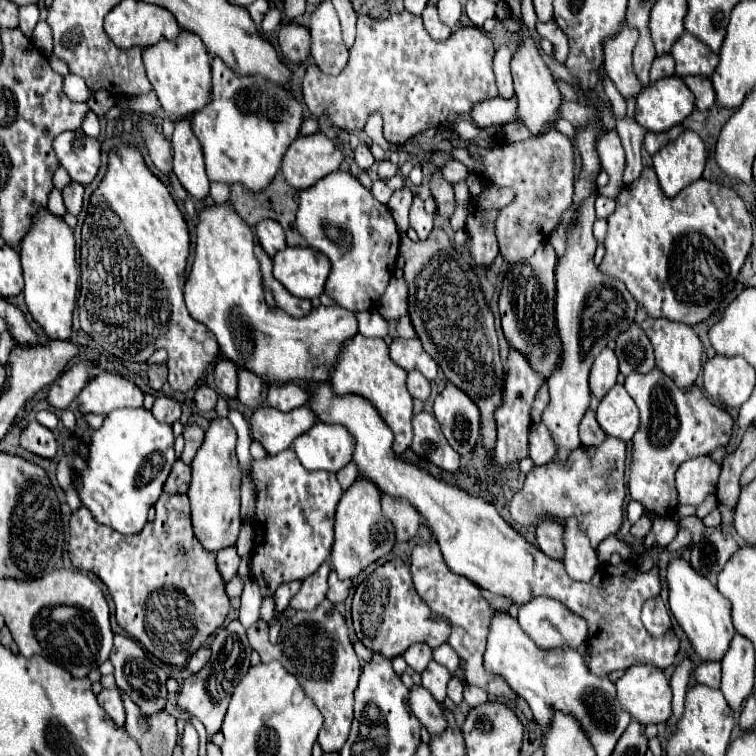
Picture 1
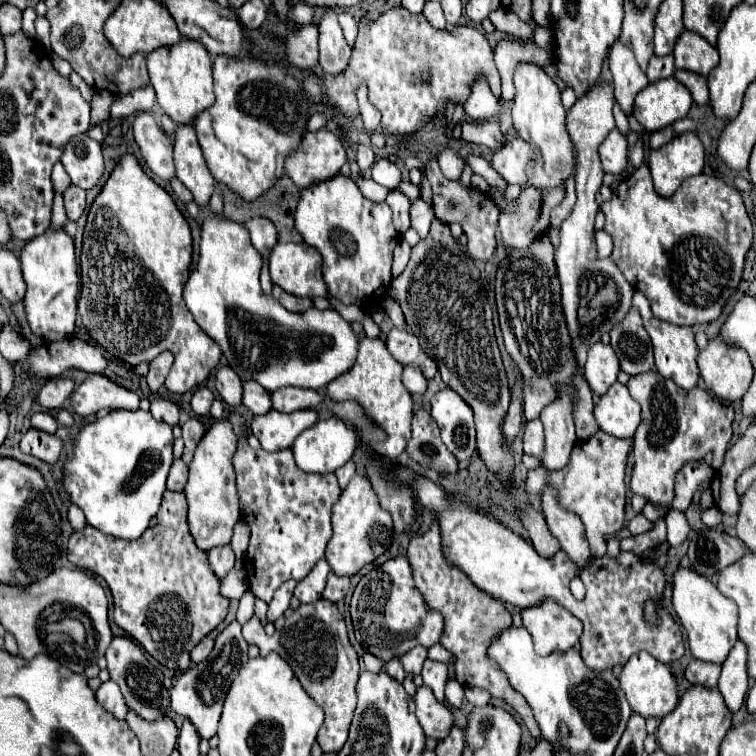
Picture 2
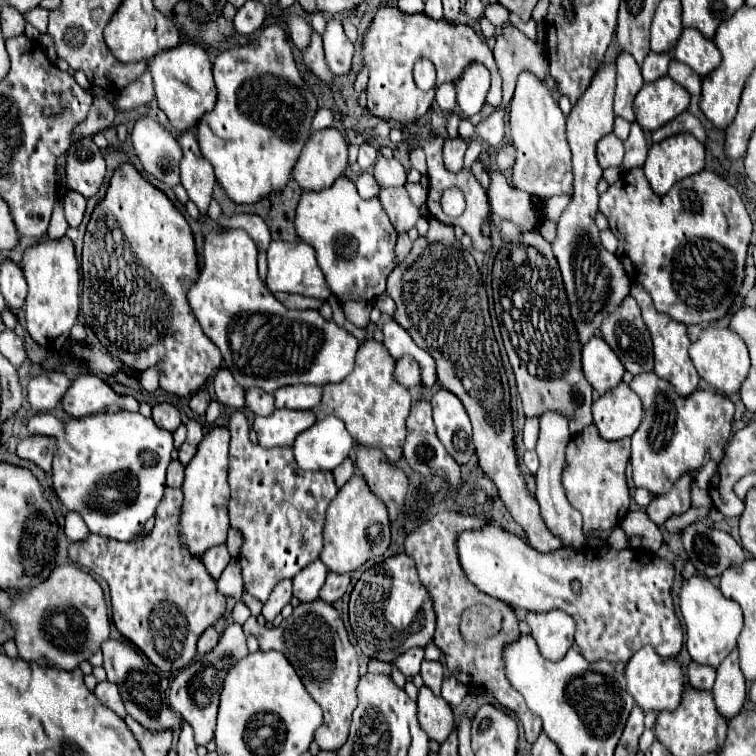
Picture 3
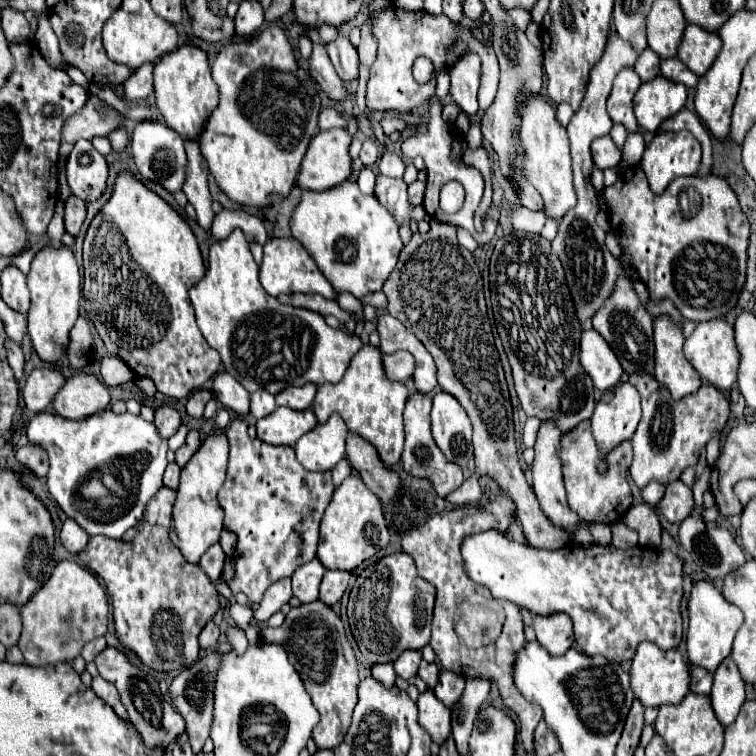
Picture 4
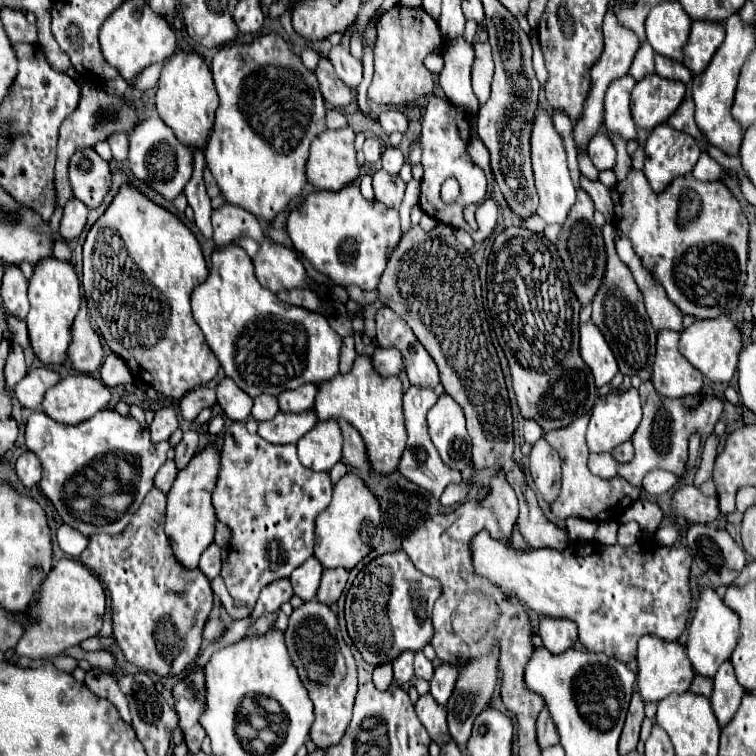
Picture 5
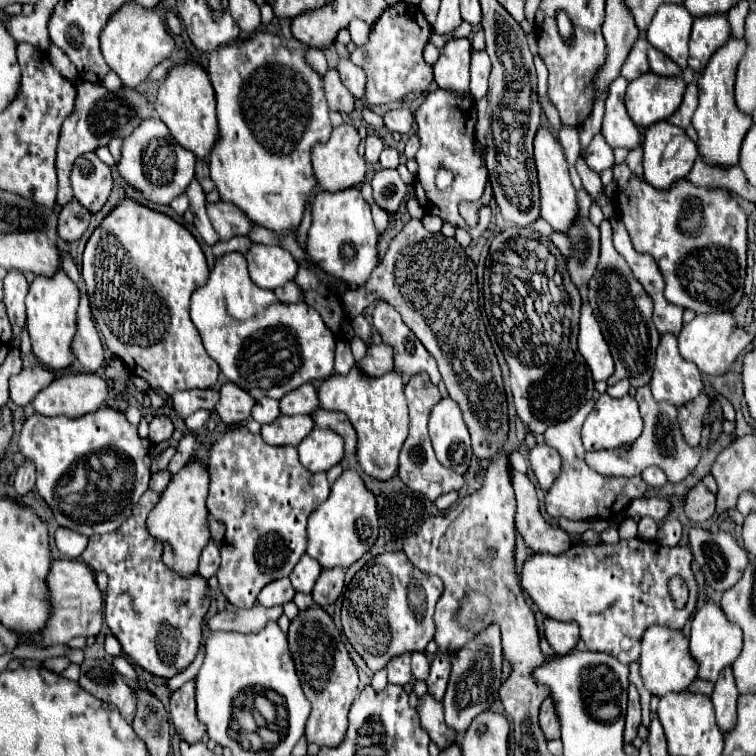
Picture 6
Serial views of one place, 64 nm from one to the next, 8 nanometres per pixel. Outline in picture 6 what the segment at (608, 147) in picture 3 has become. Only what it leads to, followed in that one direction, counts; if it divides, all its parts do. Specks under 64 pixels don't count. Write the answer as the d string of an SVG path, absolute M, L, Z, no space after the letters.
M596 134L592 138L592 142L588 144L586 148L586 154L584 154L584 160L586 164L596 170L596 172L602 172L606 168L612 168L614 164L614 154L612 154L612 148L608 148L608 144L604 144L604 138L600 134Z

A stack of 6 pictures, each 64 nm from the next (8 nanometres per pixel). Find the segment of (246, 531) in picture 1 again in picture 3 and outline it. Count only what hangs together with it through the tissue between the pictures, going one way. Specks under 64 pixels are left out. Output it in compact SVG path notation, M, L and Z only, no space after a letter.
M230 528L225 544L232 556L232 559L239 559L242 542L242 533L238 532L236 529Z

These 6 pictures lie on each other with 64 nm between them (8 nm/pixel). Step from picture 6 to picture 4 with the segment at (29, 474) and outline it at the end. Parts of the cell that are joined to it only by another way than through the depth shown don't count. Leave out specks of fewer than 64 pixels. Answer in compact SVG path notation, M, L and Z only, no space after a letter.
M32 444L18 448L16 460L26 466L34 478L44 478L48 472L48 456L44 456L42 448L32 448Z

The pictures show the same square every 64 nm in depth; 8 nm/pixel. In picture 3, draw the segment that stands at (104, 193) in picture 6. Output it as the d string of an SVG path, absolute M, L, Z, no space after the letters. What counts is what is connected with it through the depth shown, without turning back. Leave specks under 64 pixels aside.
M82 138L66 154L66 184L70 190L92 198L98 194L106 174L106 162L92 138Z

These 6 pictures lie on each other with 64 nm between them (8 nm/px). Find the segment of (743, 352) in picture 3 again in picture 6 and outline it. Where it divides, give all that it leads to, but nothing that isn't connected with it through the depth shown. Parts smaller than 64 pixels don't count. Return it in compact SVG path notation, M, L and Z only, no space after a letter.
M712 312L712 314L696 314L690 324L682 326L678 334L678 348L682 358L694 362L698 370L706 376L720 376L730 370L736 356L752 342L752 336L736 324L736 318L730 312Z

